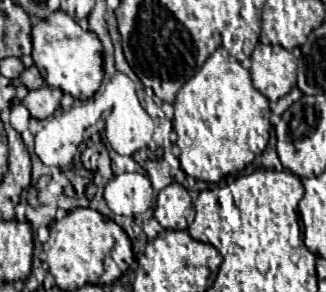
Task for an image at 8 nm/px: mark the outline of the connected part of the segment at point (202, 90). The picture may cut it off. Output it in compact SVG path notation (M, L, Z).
M222 48L214 51L202 69L184 83L174 107L180 167L198 181L218 183L226 175L240 173L268 145L271 129L268 99L252 85L250 73Z

